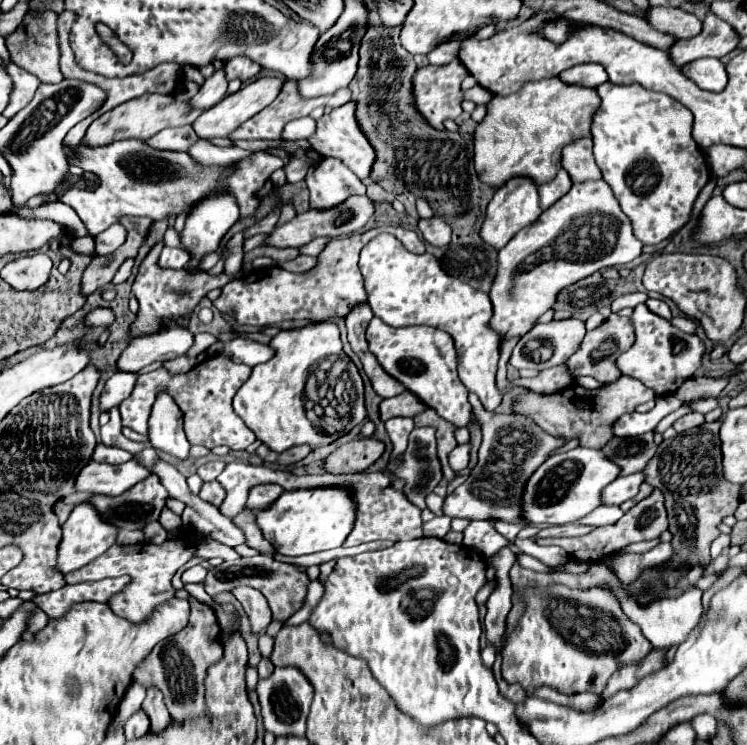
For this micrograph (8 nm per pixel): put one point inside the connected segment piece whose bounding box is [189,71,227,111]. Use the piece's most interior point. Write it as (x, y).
(213, 90)

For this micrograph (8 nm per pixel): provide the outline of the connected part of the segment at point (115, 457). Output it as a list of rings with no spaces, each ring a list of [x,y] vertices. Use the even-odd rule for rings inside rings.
[[[99,443],[93,451],[93,459],[95,461],[101,461],[101,463],[111,463],[111,465],[117,465],[117,463],[125,463],[129,459],[133,459],[131,453],[123,451],[123,449],[117,449],[117,447],[107,447],[103,443]]]

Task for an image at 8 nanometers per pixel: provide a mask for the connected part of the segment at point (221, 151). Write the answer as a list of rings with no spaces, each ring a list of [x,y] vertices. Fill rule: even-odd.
[[[199,139],[195,145],[189,147],[187,151],[191,159],[201,165],[201,167],[221,167],[227,163],[233,163],[233,159],[245,159],[253,152],[244,149],[229,149],[229,147],[217,147],[205,139]]]

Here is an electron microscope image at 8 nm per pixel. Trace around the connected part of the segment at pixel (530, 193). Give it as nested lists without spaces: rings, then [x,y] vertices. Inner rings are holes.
[[[509,179],[503,187],[499,187],[493,195],[493,199],[489,201],[487,207],[487,215],[481,227],[481,239],[485,239],[485,243],[489,243],[495,249],[501,249],[509,243],[509,239],[523,229],[525,225],[531,225],[537,217],[541,215],[541,207],[539,207],[539,195],[537,195],[537,187],[531,179]]]

